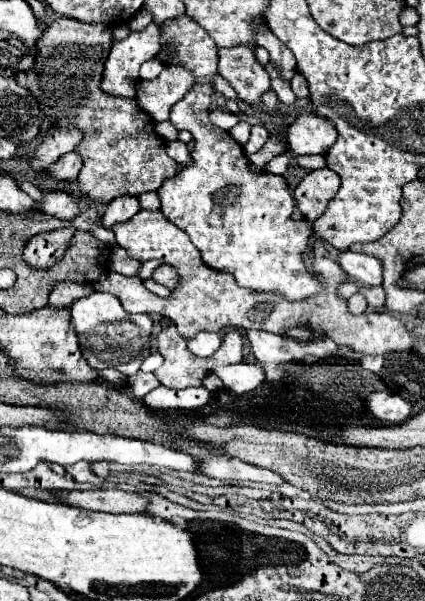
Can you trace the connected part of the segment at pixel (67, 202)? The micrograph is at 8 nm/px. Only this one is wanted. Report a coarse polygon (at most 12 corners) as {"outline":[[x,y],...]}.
{"outline":[[47,192],[45,214],[71,220],[79,214],[67,192]]}

